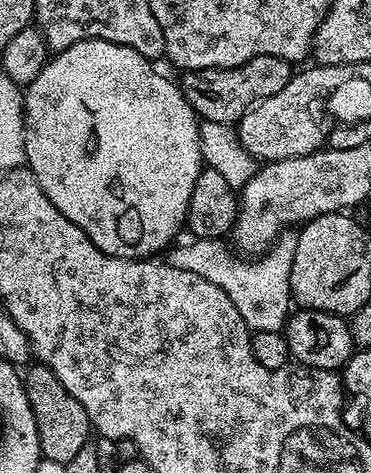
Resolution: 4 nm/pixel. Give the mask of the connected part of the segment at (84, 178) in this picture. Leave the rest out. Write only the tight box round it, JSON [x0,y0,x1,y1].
[24,40,204,260]

